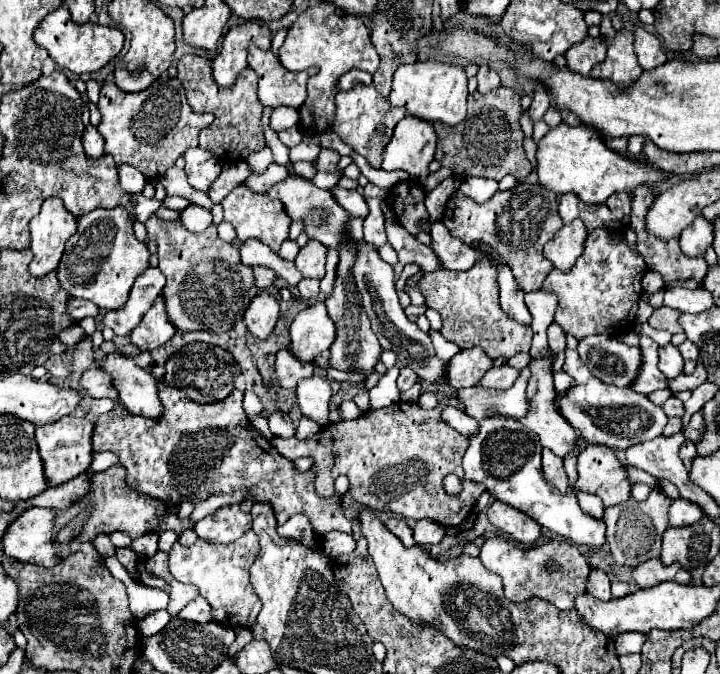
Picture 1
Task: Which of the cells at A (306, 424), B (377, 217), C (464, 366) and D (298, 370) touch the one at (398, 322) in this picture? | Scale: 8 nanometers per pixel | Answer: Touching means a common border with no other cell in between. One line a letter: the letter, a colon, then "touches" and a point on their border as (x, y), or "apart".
A: apart
B: touches (371, 244)
C: touches (446, 372)
D: apart

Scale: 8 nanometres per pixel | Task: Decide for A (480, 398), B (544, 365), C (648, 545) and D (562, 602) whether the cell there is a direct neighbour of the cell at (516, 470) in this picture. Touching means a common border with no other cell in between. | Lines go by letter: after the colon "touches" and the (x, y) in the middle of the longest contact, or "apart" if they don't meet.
A: touches (499, 416)
B: touches (531, 431)
C: touches (606, 531)
D: touches (570, 541)

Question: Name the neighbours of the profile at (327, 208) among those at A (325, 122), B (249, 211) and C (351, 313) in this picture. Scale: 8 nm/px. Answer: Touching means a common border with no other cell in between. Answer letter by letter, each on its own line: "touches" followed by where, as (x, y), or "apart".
A: apart
B: touches (282, 205)
C: touches (346, 247)

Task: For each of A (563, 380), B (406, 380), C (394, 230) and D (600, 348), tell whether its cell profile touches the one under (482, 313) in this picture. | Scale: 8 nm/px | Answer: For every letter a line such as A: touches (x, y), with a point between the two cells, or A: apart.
A: apart
B: apart
C: touches (431, 271)
D: apart

